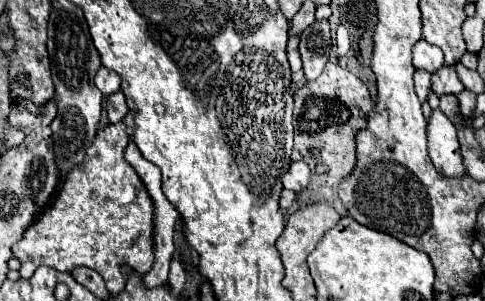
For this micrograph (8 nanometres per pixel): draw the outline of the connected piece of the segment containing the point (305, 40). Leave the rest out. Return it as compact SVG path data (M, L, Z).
M315 21L301 33L299 53L303 59L305 79L315 81L323 73L331 53L331 31L327 21Z

